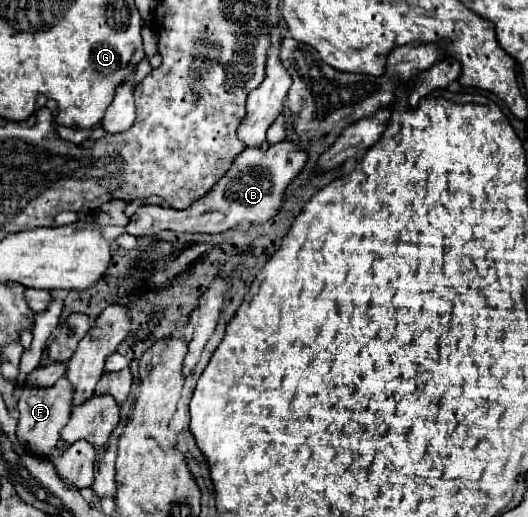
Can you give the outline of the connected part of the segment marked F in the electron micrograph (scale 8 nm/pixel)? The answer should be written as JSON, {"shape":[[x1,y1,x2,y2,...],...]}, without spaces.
{"shape":[[62,376,52,388,22,390,22,396,18,400,18,410,20,410,18,438,22,438,32,452,38,452,40,456,50,456,60,438,60,430,64,428,70,416,72,398,74,398,74,388,66,376]]}

